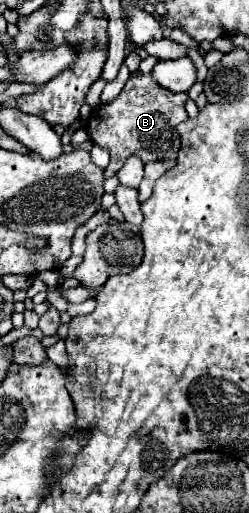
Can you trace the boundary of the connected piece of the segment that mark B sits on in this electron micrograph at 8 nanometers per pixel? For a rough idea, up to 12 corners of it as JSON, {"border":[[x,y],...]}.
{"border":[[134,75],[86,121],[110,151],[106,177],[130,155],[176,159],[188,93]]}

